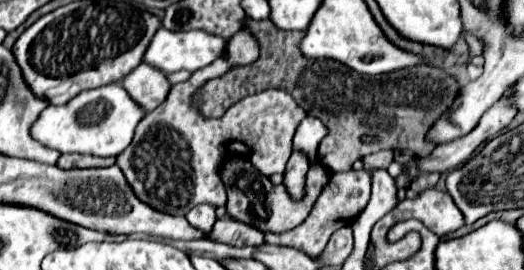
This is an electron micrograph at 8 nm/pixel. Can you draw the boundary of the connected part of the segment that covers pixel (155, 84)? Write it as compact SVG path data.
M141 63L137 69L133 69L123 81L123 89L127 89L129 97L135 97L139 105L143 105L145 113L151 113L159 103L165 101L171 85L165 79L165 73L159 69L153 69L145 63Z

